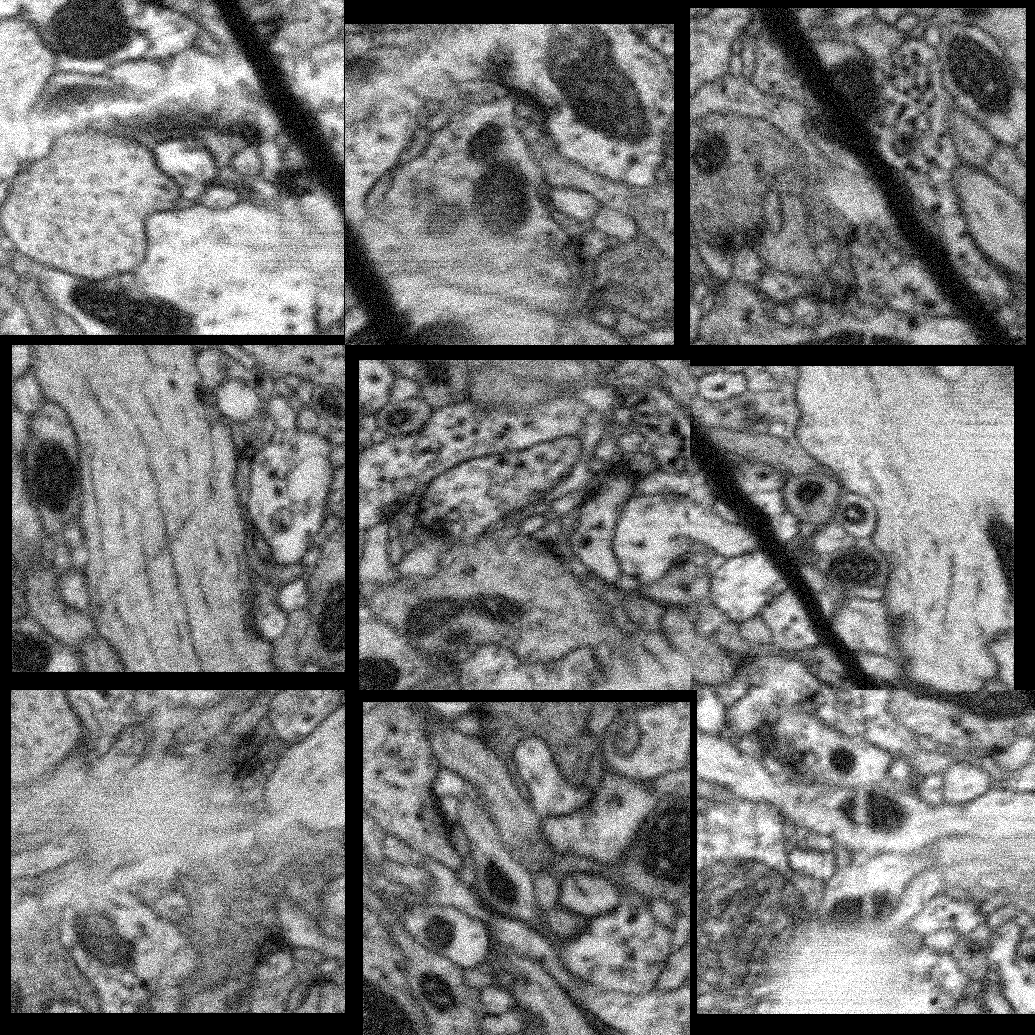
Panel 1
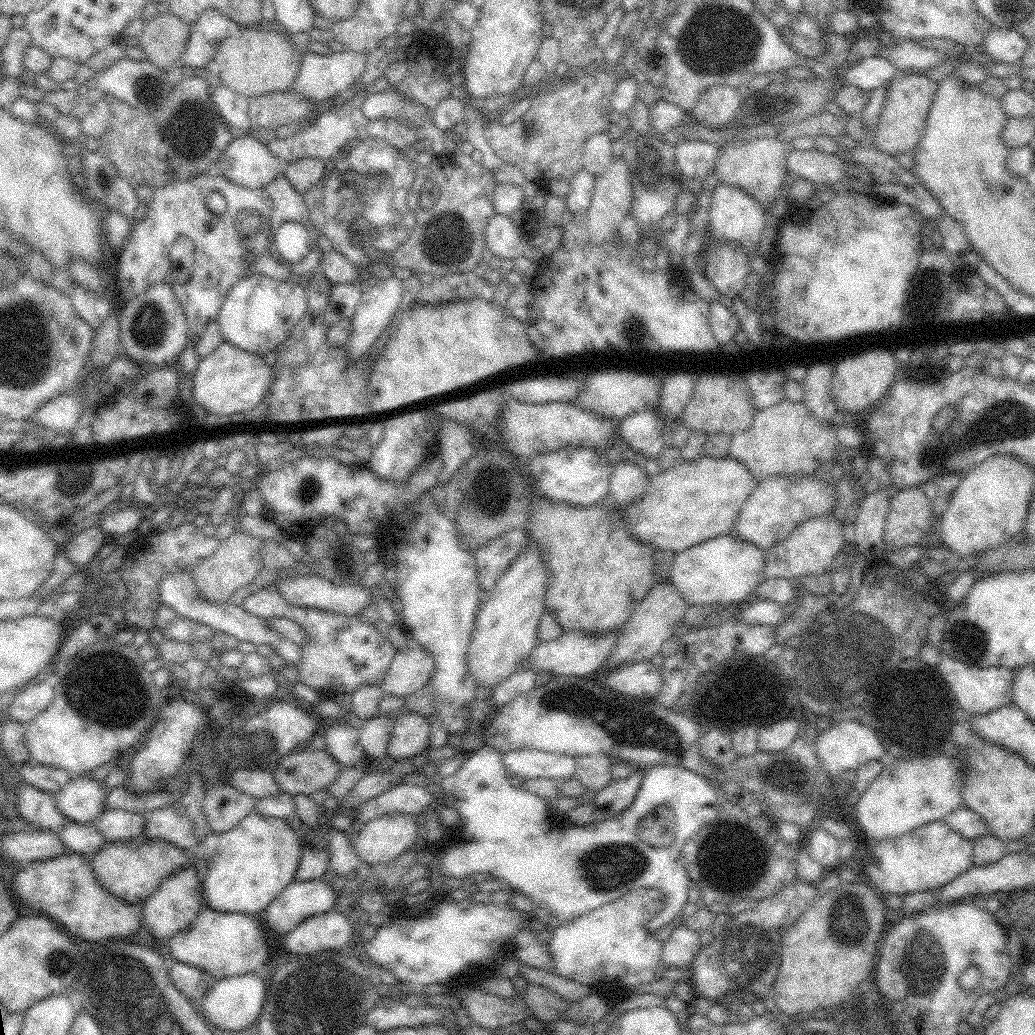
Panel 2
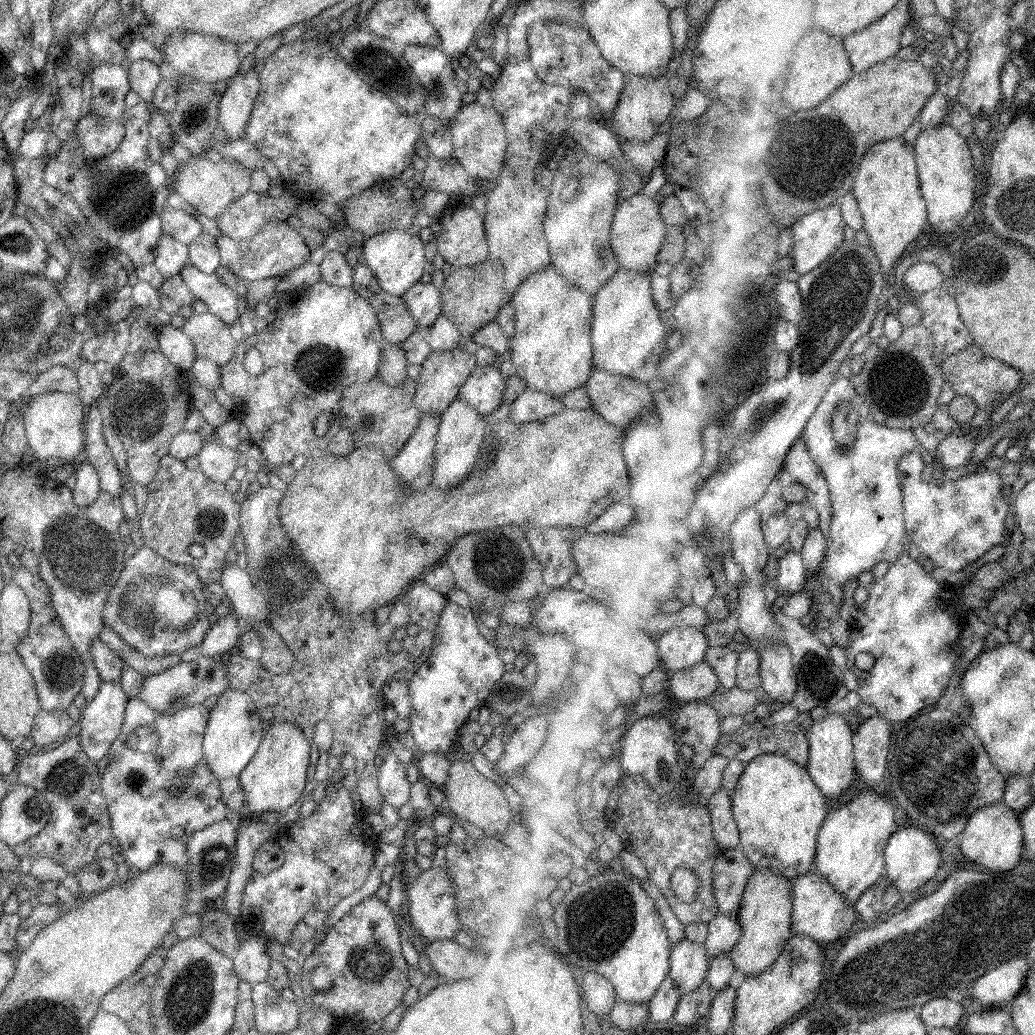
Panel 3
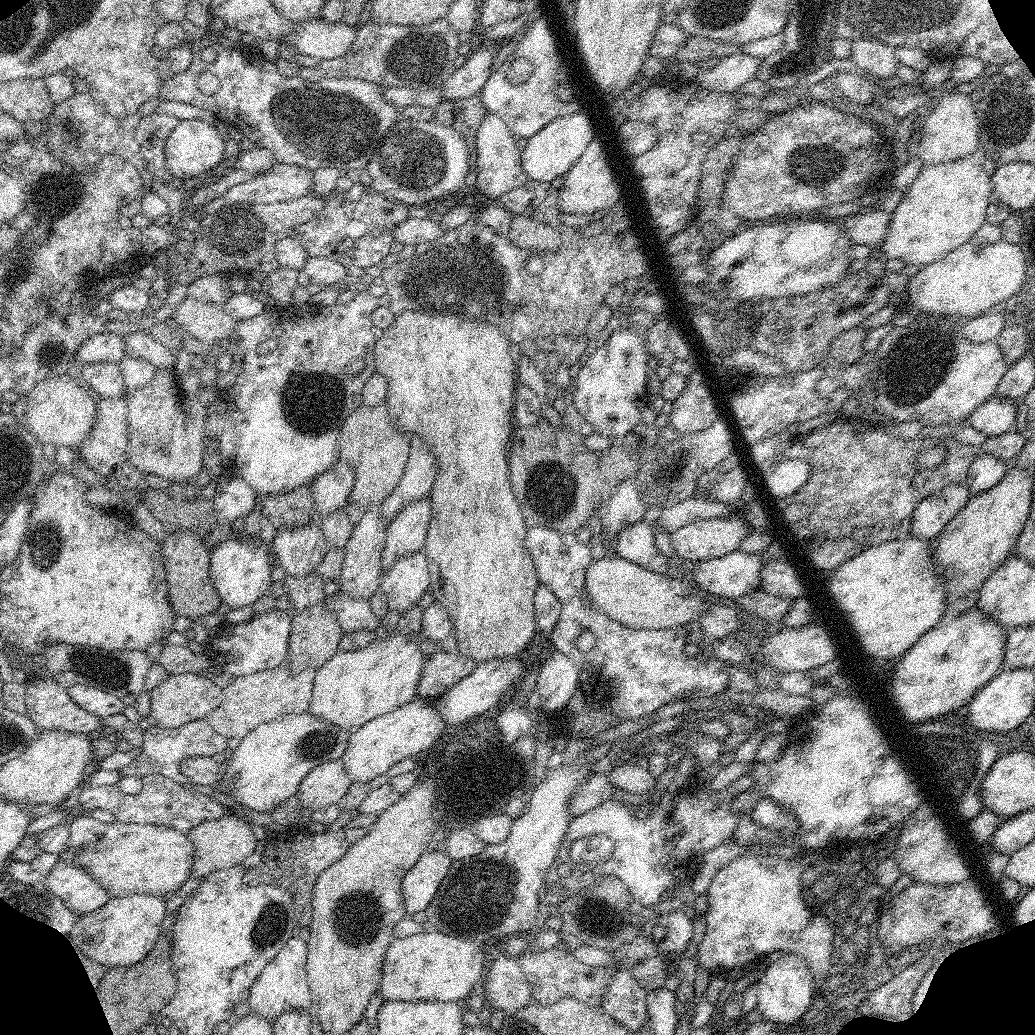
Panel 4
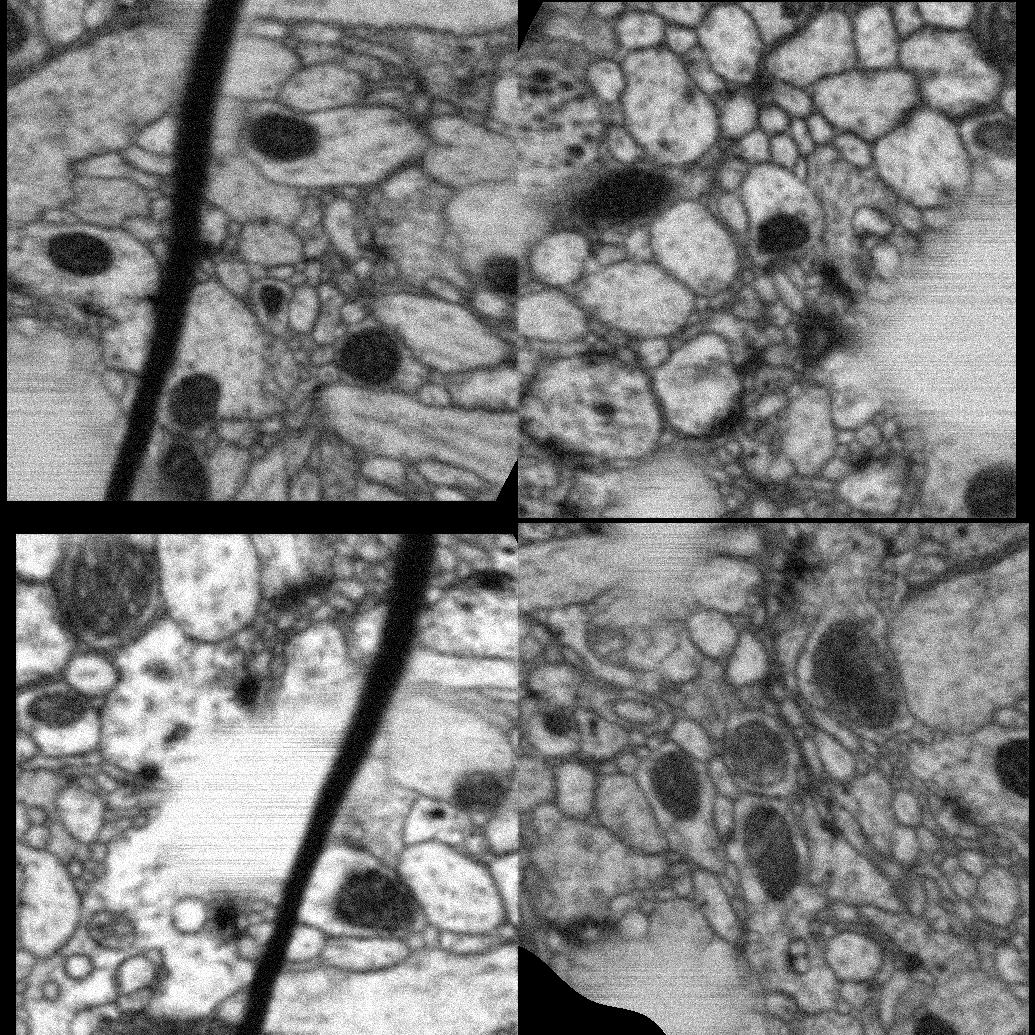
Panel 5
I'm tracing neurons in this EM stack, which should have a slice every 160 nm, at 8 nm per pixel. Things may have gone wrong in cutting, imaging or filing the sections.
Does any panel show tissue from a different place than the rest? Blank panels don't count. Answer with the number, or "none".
1

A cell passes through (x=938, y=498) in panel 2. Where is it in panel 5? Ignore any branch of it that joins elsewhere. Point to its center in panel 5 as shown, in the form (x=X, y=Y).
(x=406, y=236)

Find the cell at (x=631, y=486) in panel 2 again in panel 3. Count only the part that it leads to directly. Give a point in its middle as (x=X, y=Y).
(x=530, y=407)

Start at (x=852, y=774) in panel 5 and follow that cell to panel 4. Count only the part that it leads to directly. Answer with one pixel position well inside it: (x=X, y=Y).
(x=416, y=230)

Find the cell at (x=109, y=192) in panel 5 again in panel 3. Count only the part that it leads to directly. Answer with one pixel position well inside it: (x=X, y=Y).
(x=379, y=416)

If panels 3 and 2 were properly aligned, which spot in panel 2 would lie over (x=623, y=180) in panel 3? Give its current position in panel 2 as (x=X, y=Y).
(x=861, y=525)

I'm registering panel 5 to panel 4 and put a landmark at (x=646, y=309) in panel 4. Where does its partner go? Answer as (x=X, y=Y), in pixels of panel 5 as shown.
(x=800, y=487)

